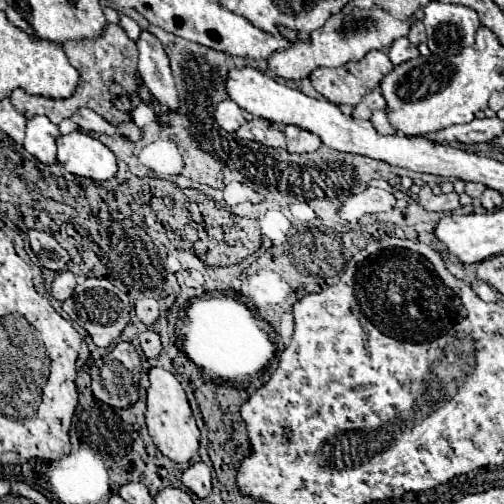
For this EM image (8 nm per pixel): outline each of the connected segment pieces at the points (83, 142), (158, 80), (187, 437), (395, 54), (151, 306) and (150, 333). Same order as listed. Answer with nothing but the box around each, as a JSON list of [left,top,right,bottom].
[[58,132,116,182],[138,32,178,110],[146,368,200,464],[388,38,420,64],[134,298,160,326],[140,330,160,358]]

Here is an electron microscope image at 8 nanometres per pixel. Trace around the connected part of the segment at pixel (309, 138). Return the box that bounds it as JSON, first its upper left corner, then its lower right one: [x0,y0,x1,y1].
[282,126,322,154]

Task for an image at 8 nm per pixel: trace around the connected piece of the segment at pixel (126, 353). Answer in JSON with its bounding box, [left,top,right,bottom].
[92,342,140,408]

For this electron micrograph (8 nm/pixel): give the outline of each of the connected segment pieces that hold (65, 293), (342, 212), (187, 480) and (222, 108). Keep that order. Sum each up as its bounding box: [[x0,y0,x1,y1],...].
[[50,272,76,302],[338,188,396,224],[180,462,212,498],[216,100,246,132]]

